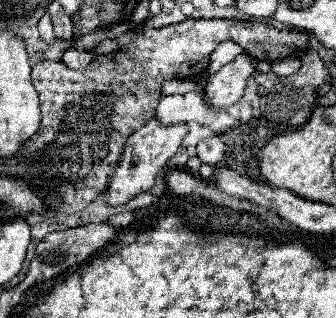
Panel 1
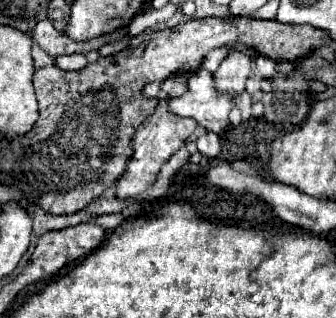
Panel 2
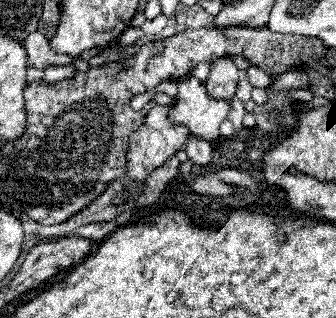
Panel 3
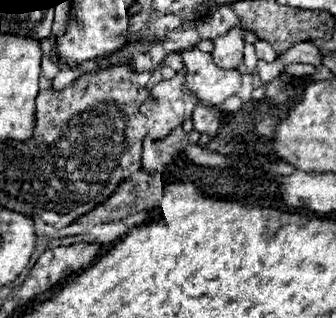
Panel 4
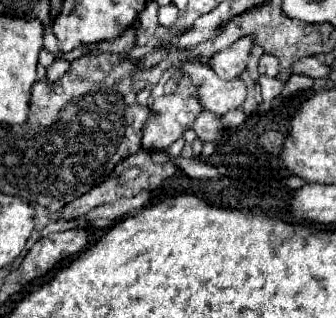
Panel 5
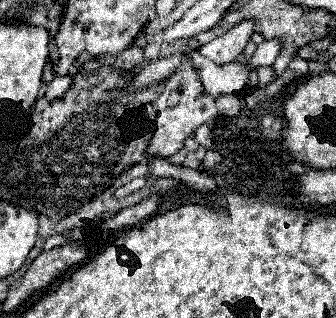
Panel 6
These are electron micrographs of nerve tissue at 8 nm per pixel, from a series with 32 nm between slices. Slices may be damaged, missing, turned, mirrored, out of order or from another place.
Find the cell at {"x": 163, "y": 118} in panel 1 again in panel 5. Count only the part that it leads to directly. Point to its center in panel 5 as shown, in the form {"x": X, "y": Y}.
{"x": 214, "y": 95}

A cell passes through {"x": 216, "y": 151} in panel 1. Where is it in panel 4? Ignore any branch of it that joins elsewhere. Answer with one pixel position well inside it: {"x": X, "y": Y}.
{"x": 201, "y": 119}

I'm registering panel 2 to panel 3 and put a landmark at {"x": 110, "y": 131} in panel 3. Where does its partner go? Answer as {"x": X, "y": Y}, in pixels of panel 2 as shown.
{"x": 119, "y": 120}

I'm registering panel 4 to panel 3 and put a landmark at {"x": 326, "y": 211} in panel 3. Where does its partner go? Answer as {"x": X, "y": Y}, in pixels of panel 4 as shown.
{"x": 314, "y": 208}

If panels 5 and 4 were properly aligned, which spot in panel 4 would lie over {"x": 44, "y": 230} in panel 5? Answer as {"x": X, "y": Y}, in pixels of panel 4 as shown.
{"x": 47, "y": 244}

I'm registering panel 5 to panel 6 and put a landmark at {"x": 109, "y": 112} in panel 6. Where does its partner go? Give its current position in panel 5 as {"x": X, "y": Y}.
{"x": 105, "y": 100}

